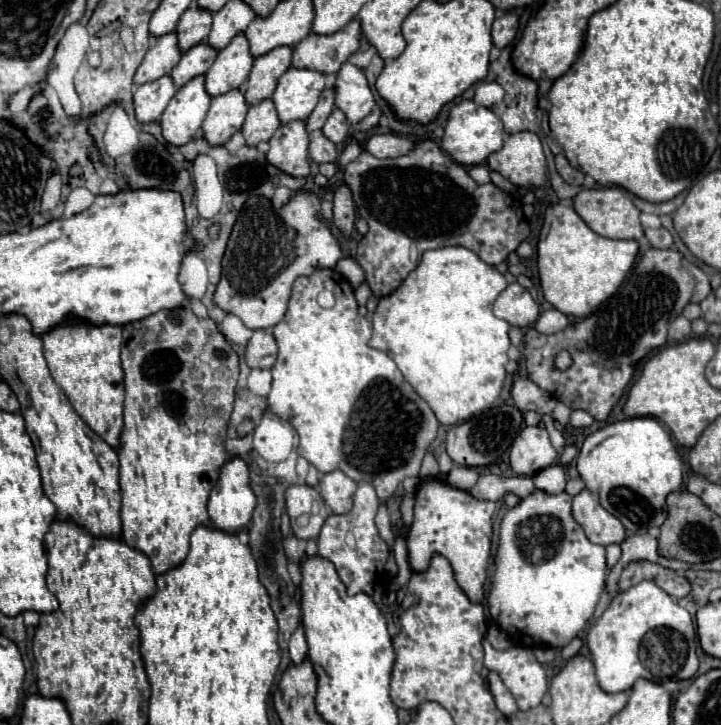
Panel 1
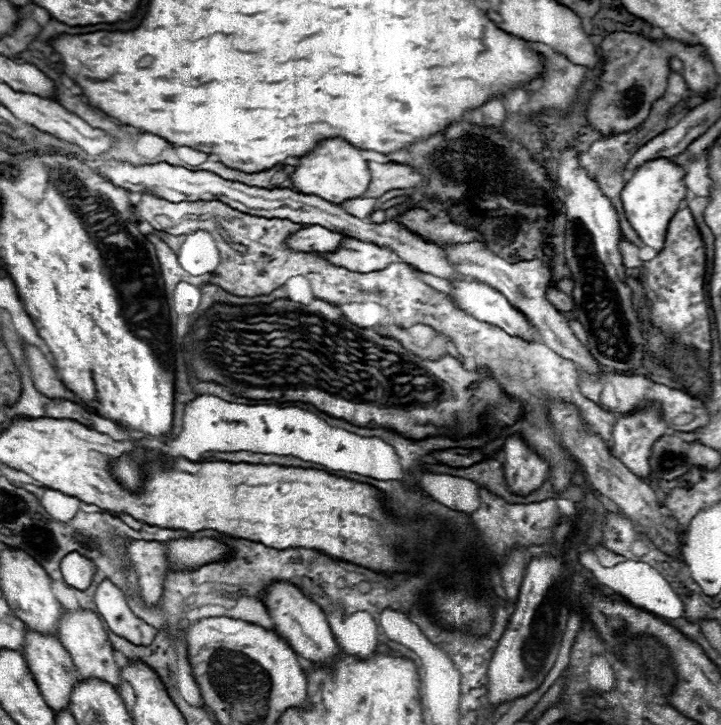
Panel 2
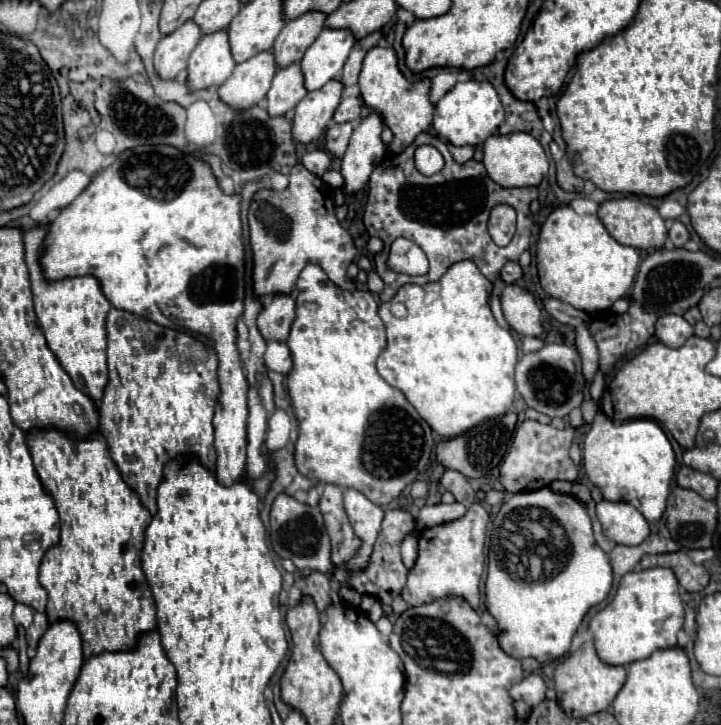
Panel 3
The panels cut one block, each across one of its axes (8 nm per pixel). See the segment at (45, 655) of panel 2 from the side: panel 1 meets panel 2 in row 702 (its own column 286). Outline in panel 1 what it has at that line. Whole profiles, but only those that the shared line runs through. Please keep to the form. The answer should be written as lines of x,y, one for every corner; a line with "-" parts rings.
278,46
272,52
256,58
248,78
248,88
244,92
246,104
254,106
256,102
270,98
278,78
290,68
290,60
292,60
292,48
288,46

